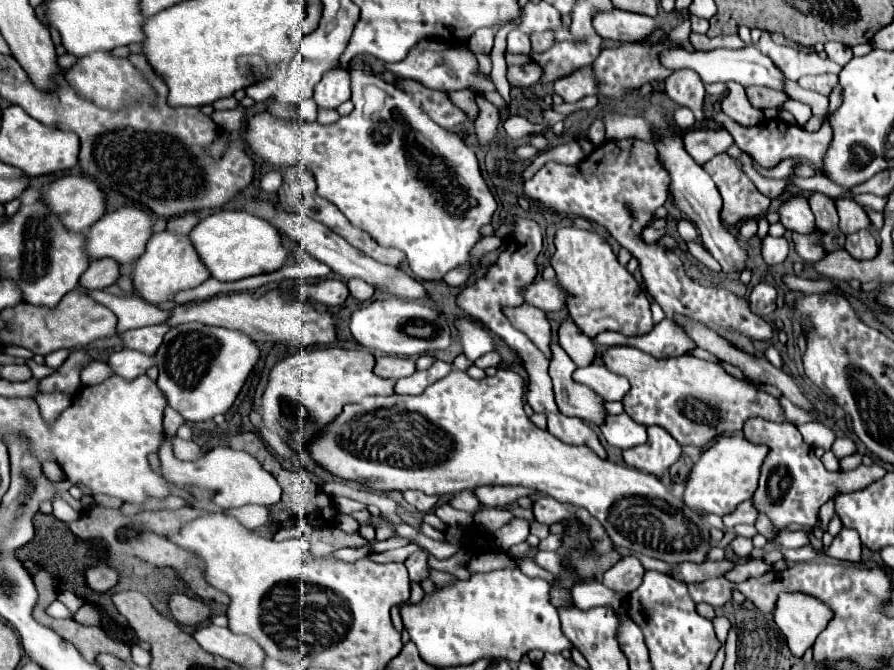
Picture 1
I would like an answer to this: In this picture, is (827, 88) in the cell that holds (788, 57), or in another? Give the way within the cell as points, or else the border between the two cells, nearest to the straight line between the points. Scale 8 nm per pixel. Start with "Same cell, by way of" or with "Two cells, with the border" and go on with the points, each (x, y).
Two cells, with the border (798, 82), (803, 76), (808, 75), (821, 75), (826, 73), (835, 73), (836, 75), (838, 75)

